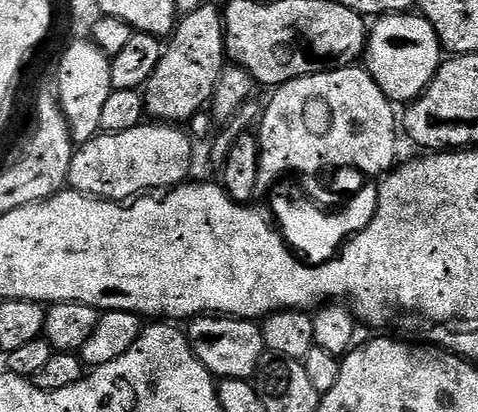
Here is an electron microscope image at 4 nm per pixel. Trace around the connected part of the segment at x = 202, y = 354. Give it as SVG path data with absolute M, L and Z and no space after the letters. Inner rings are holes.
M203 315L193 318L189 325L188 336L192 351L196 359L200 359L200 363L204 363L204 367L209 373L214 374L215 378L231 377L241 381L250 381L257 374L258 366L264 361L262 353L267 352L262 338L261 324L244 321L241 317Z

